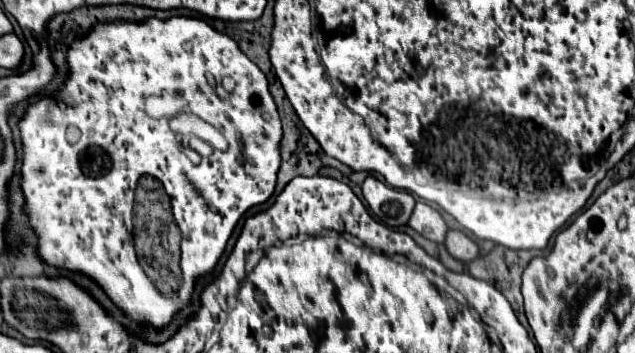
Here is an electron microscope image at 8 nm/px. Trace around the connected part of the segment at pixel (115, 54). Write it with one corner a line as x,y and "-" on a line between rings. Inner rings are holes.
171,17
171,19
147,19
147,23
123,23
123,19
115,19
115,23
95,23
95,27
91,27
91,31
87,35
83,35
83,39
75,39
69,49
67,49
67,65
69,65
69,71
67,71
67,79
65,83
59,87
57,93
53,93
51,97
41,97
39,101
31,103
25,107
23,111
23,117
19,119
17,127
19,127
19,135
21,135
21,145
23,145
23,161
21,161
21,191
23,195
27,197
25,205
23,205
23,211
27,215
27,223
29,223
29,229
37,235
37,257
41,263
45,265
51,265
51,267
59,267
59,269
67,269
71,273
83,273
85,277
89,277
91,281
95,281
103,291
105,295
113,301
113,305
117,309
123,311
125,317
129,317
131,321
135,323
147,323
149,327
153,327
155,331
161,331
163,327
167,327
173,319
173,315
183,309
189,299
191,299
191,291
193,291
193,285
195,285
195,279
201,277
201,275
207,275
213,271
213,267
217,265
219,257
223,255
225,251
225,245
233,233
233,227
235,223
241,219
241,215
255,207
255,205
261,205
265,203
273,191
275,191
275,183
277,183
277,171
281,167
281,139
283,139
283,129
281,129
281,119
279,119
279,113
277,113
277,105
269,93
269,85
267,85
267,79
263,75
263,71
245,55
239,51
239,45
225,33
221,31
215,31
205,19
197,19
197,17
-
161,91
169,91
169,93
177,93
177,95
183,95
187,101
189,101
189,109
193,113
197,113
201,119
213,123
223,135
225,139
229,141
229,151
223,153
223,151
213,151
211,157
202,158
197,167
181,153
179,149
179,141
175,139
173,131
169,129
169,119
151,119
145,115
145,99
153,93
161,93
-
67,127
77,127
79,129
79,139
75,143
69,143
67,141
-
141,175
151,175
155,179
163,179
163,187
165,187
165,193
169,195
171,199
171,209
173,209
173,217
181,229
181,235
183,235
183,241
181,241
181,269
183,269
183,285
177,293
173,293
171,297
169,295
161,295
157,291
157,287
151,283
151,279
145,275
145,271
141,269
139,261
137,261
137,255
135,255
135,247
131,243
131,207
133,207
133,191
135,191
135,185
139,181

